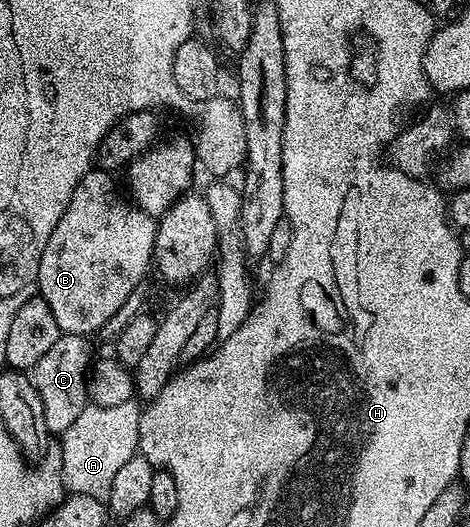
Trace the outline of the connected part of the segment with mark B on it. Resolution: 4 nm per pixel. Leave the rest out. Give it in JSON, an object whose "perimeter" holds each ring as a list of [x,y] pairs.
{"perimeter":[[[93,169],[86,173],[86,177],[82,177],[82,181],[78,181],[78,189],[74,189],[74,197],[70,197],[70,205],[66,205],[66,213],[62,213],[62,221],[58,221],[58,225],[54,225],[54,233],[50,233],[50,241],[46,241],[46,249],[42,249],[42,257],[38,265],[38,288],[39,298],[46,301],[46,305],[50,305],[50,313],[54,313],[54,321],[58,321],[58,329],[65,335],[83,335],[92,337],[99,332],[102,325],[106,325],[106,321],[110,321],[110,317],[114,317],[114,313],[118,313],[118,309],[122,309],[122,305],[126,305],[126,297],[130,297],[130,292],[134,289],[134,285],[145,282],[148,267],[153,266],[154,241],[156,240],[157,220],[153,216],[147,215],[144,210],[136,206],[135,203],[129,201],[123,194],[122,196],[116,192],[116,183],[111,174],[99,169]]]}

